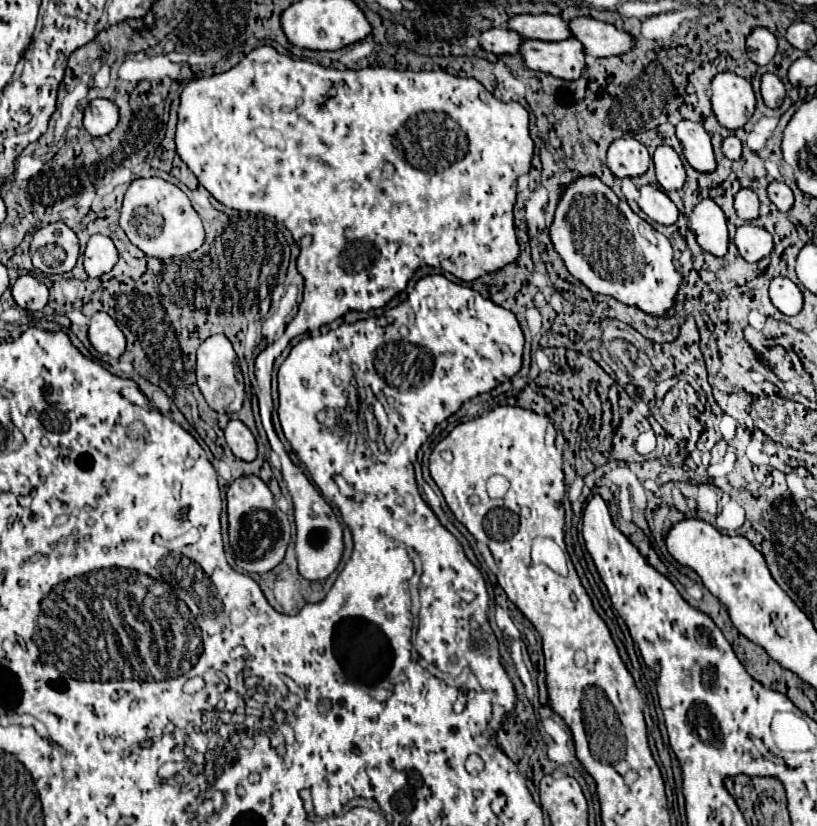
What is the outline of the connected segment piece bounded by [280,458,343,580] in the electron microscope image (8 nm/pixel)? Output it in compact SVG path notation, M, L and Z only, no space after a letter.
M291 458L280 459L283 480L287 484L287 490L293 498L293 506L295 506L295 526L297 526L295 554L297 554L297 562L299 562L299 574L307 580L323 580L331 572L335 572L335 568L341 560L341 554L343 554L341 524L337 522L337 516L333 514L331 506L323 500L323 496L307 480L307 476L301 472L301 468L295 466L291 462Z

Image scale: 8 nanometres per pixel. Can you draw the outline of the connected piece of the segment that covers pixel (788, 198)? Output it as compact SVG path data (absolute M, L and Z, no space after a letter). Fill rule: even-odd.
M771 182L767 186L767 196L781 212L791 210L791 206L793 206L793 192L785 182Z

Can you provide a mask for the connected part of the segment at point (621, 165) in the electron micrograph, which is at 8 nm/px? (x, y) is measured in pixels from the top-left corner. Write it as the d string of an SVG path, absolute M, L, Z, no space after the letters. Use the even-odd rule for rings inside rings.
M633 136L615 138L607 148L607 166L617 178L635 178L647 172L651 156Z

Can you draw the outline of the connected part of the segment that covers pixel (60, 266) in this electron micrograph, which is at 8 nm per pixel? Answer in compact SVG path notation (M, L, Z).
M55 222L35 232L29 254L33 266L45 276L65 274L71 272L77 262L79 240L67 224Z

